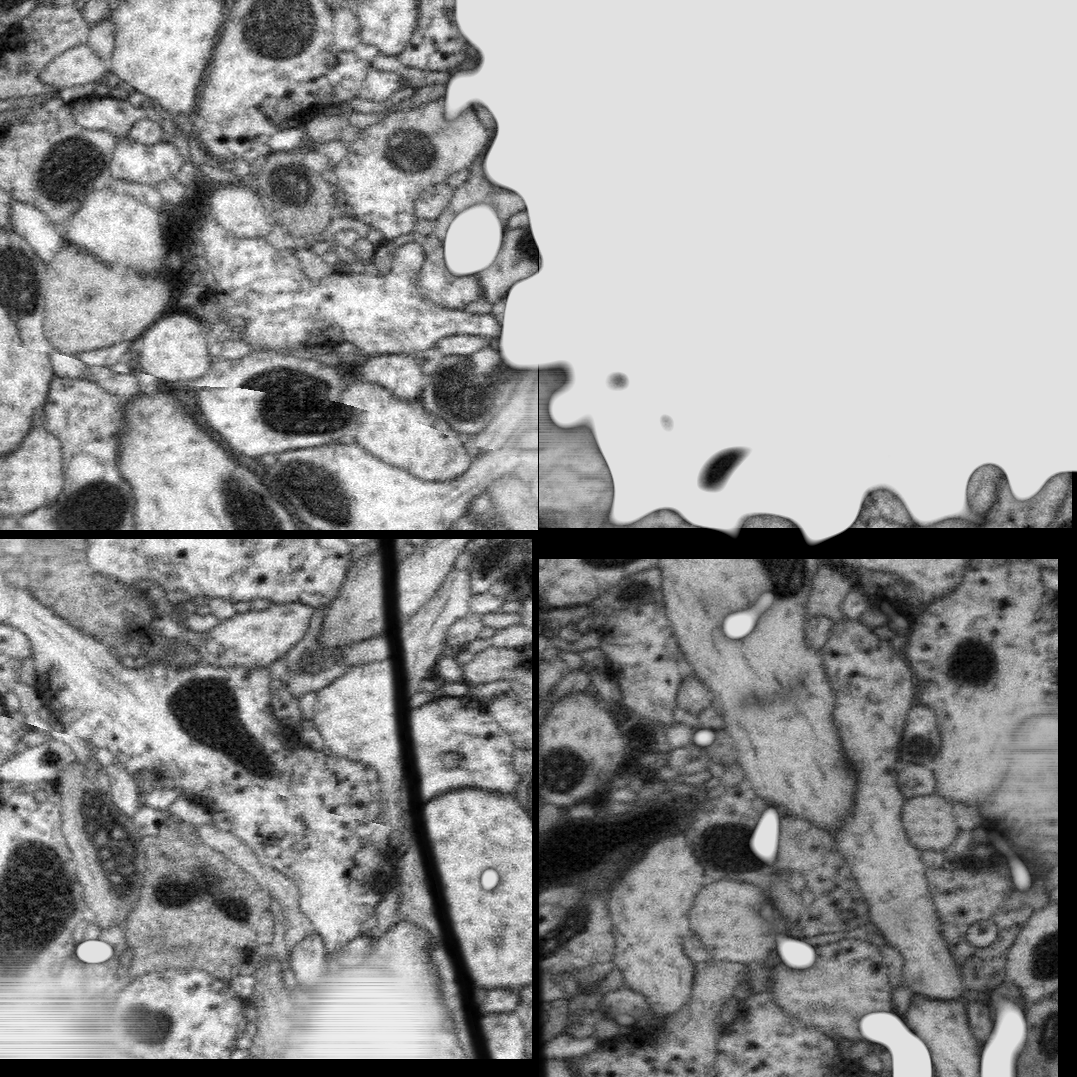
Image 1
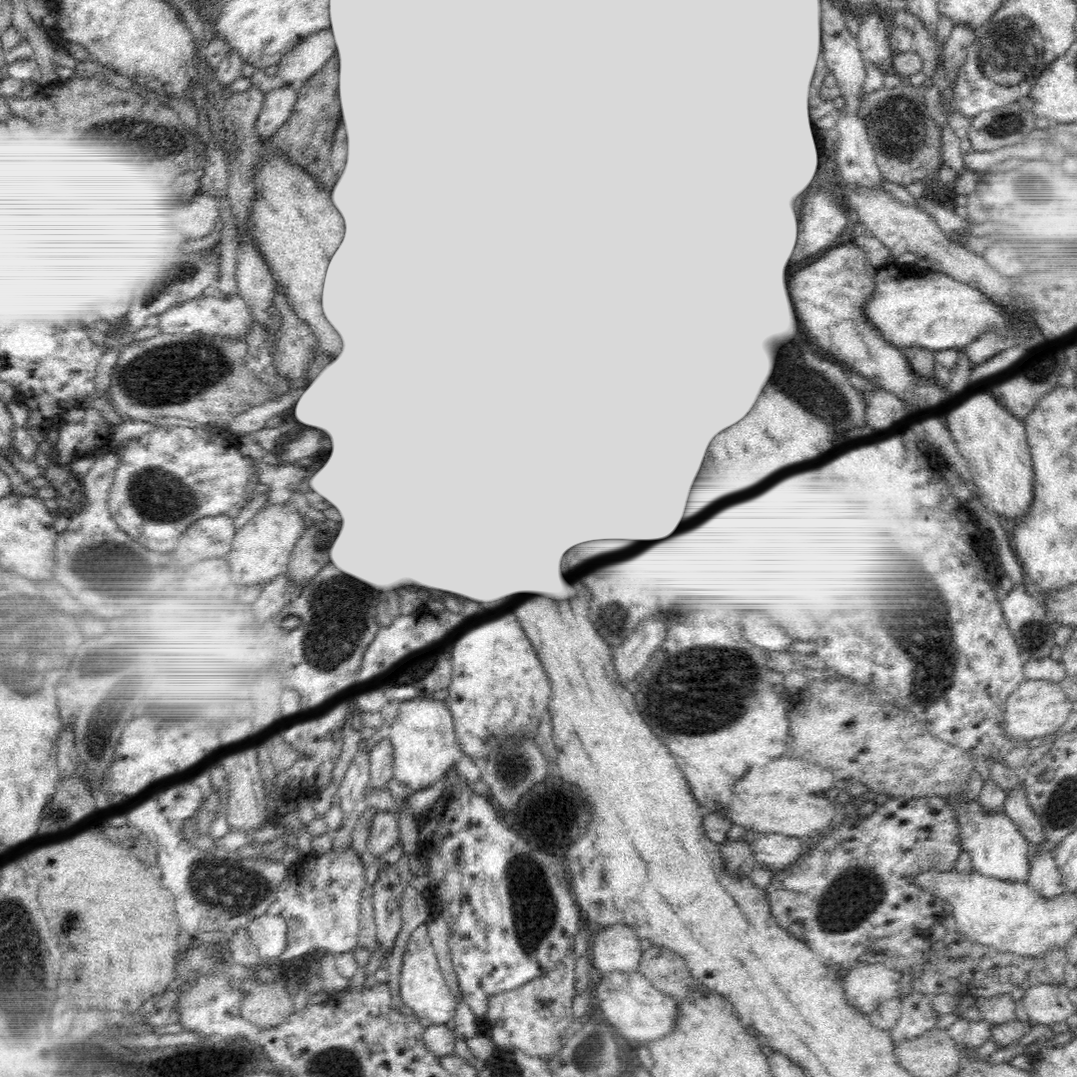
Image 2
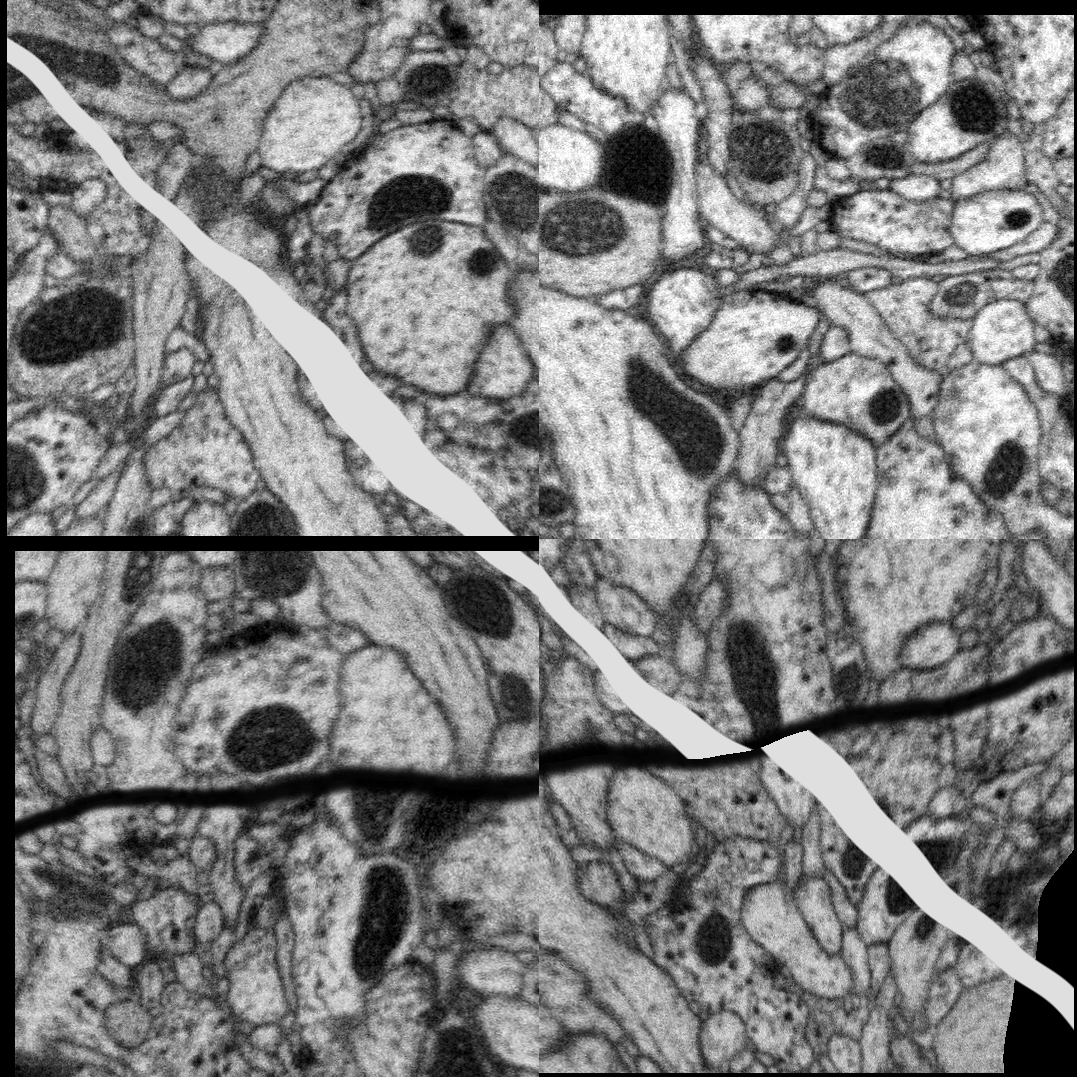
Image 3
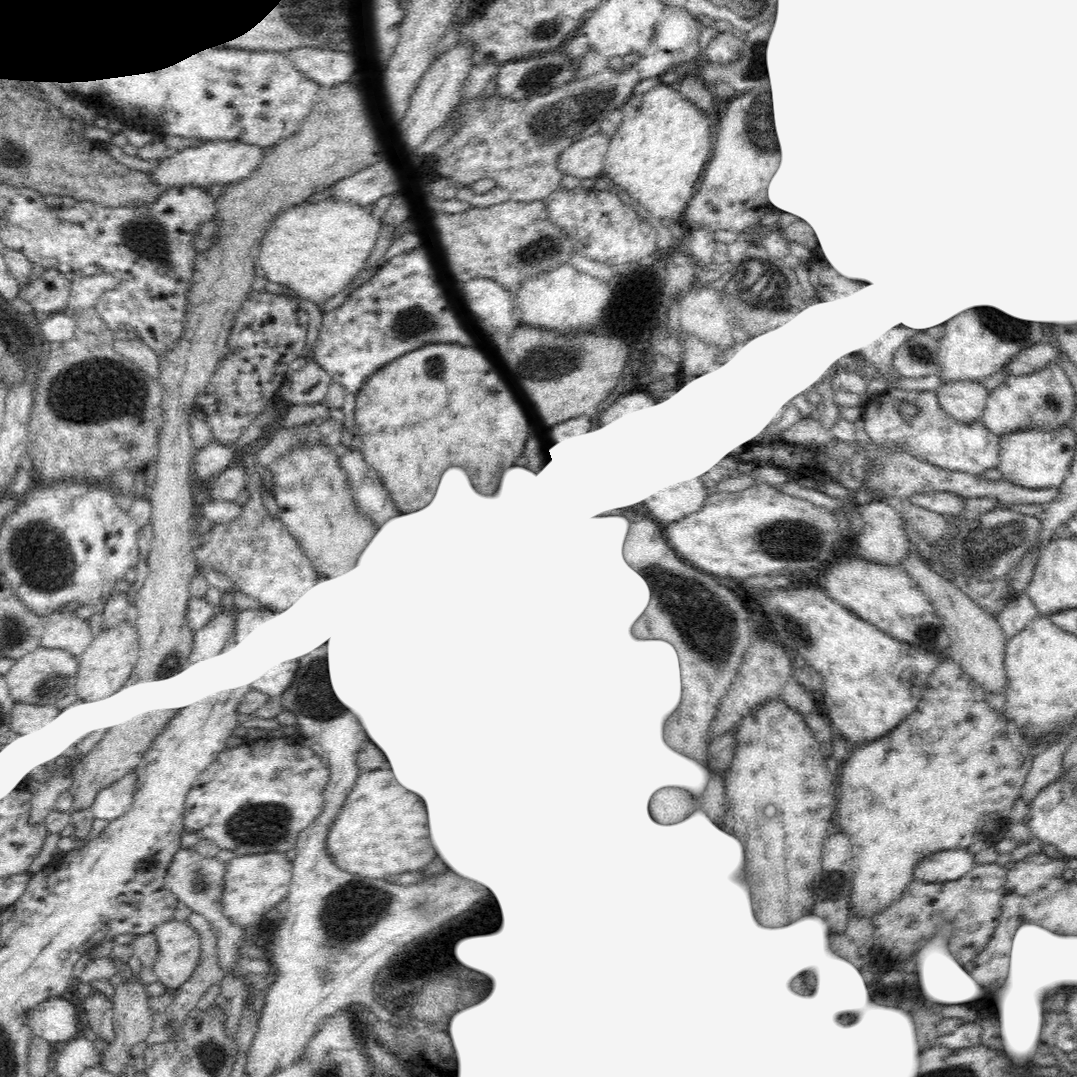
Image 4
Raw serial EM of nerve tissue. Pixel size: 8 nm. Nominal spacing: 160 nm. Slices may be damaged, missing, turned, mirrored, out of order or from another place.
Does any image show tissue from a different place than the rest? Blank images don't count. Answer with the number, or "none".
none

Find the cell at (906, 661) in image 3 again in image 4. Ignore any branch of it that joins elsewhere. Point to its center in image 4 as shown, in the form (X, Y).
(947, 866)

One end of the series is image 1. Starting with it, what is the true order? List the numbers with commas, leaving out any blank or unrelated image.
1, 4, 3, 2

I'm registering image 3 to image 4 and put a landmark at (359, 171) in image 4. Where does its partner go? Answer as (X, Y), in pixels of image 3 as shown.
(342, 59)

